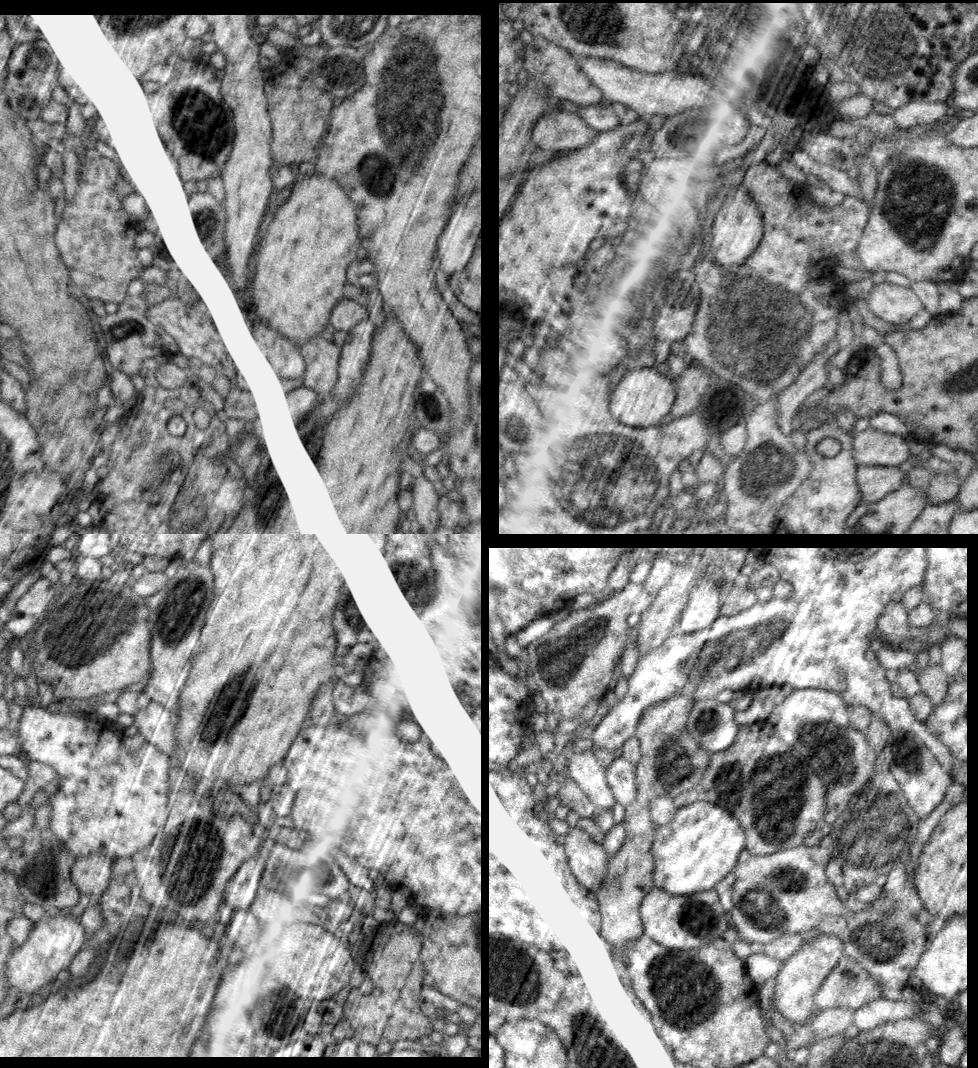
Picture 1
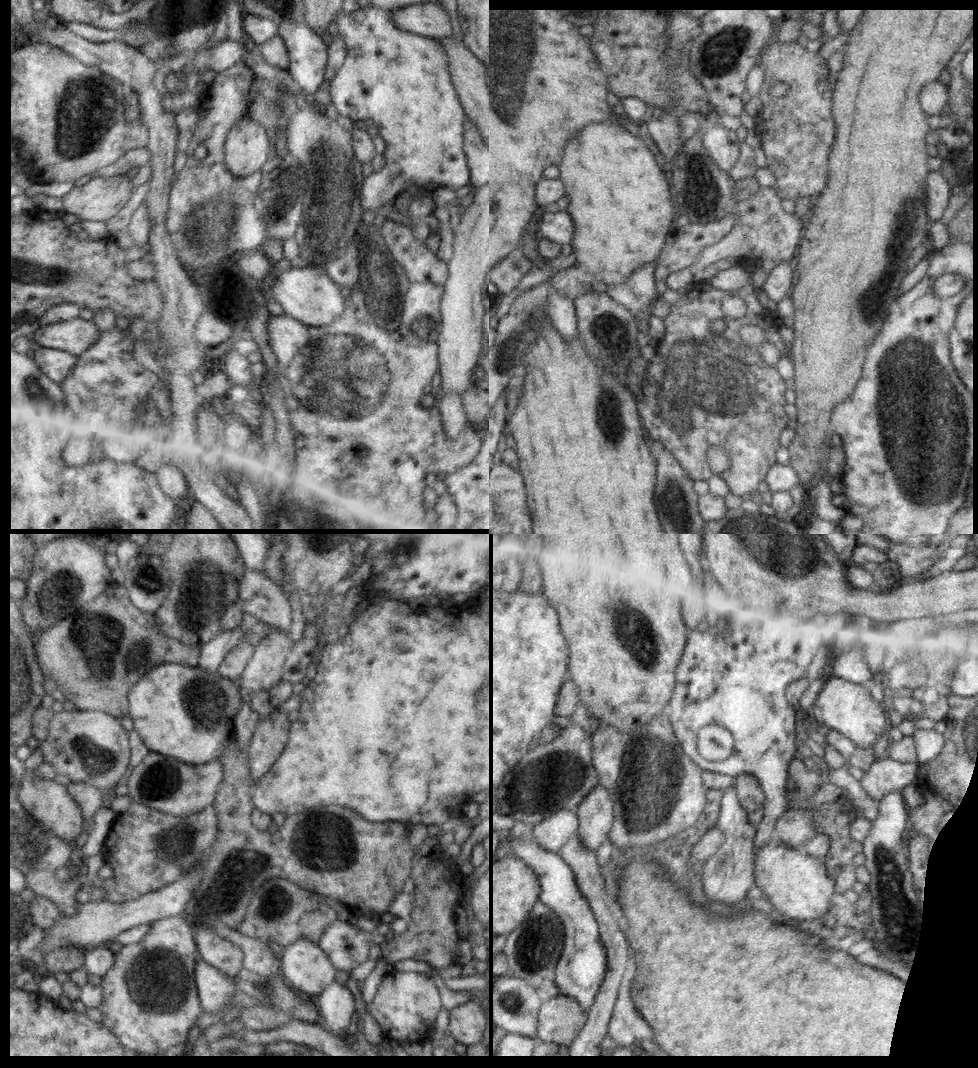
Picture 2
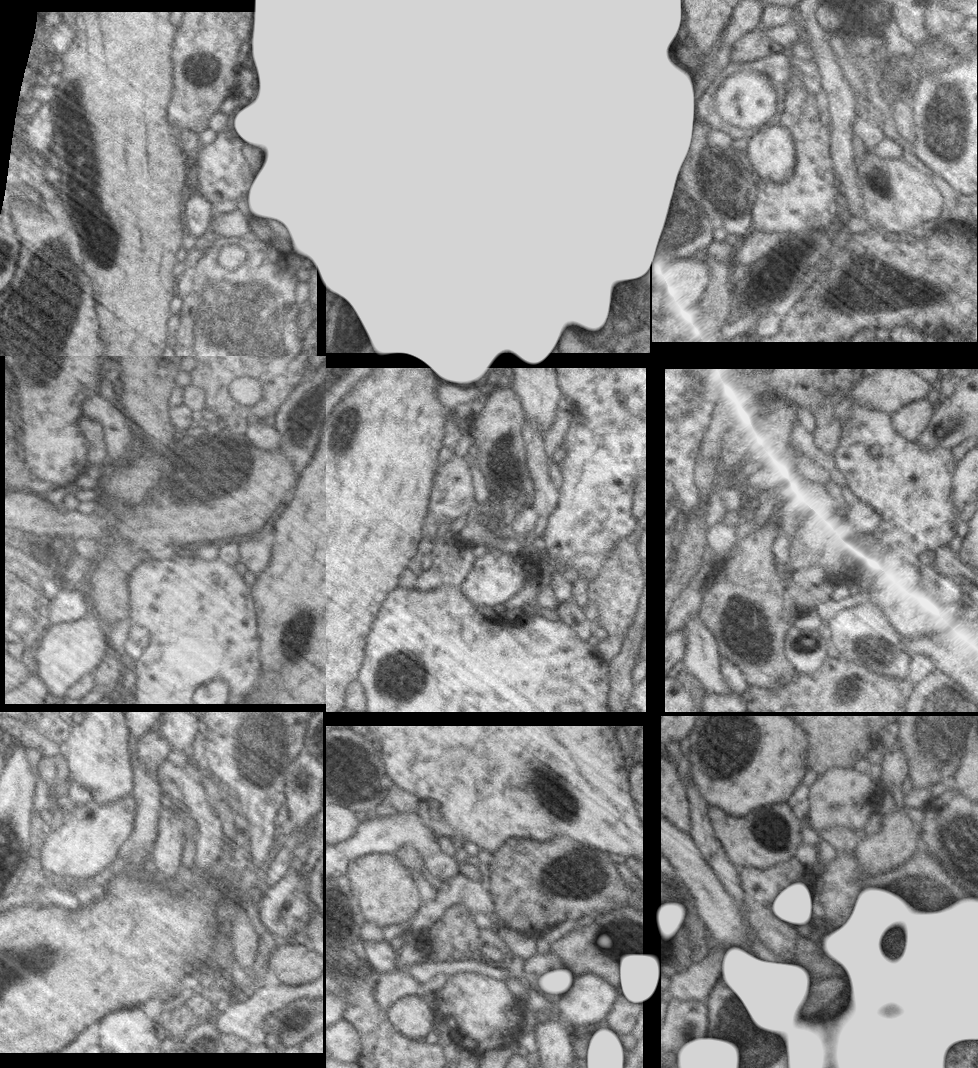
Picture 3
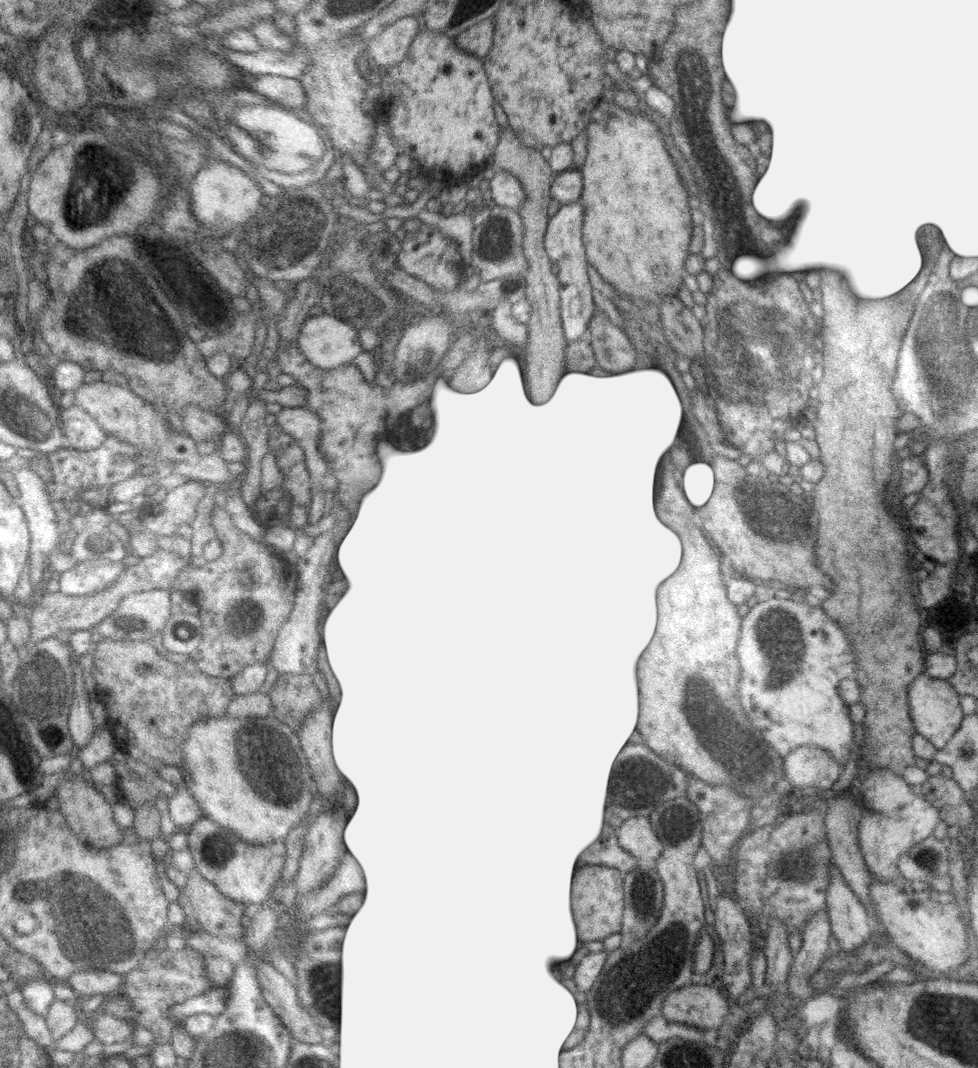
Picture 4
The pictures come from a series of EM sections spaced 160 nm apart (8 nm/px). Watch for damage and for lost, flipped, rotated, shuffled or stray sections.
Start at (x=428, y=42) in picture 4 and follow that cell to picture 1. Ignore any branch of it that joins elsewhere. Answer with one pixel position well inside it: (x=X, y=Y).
(x=561, y=204)

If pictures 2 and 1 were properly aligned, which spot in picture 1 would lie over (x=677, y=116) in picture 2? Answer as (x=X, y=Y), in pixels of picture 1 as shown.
(x=241, y=190)

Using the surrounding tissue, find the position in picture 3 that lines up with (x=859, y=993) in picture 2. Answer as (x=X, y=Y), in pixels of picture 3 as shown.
(x=26, y=932)

